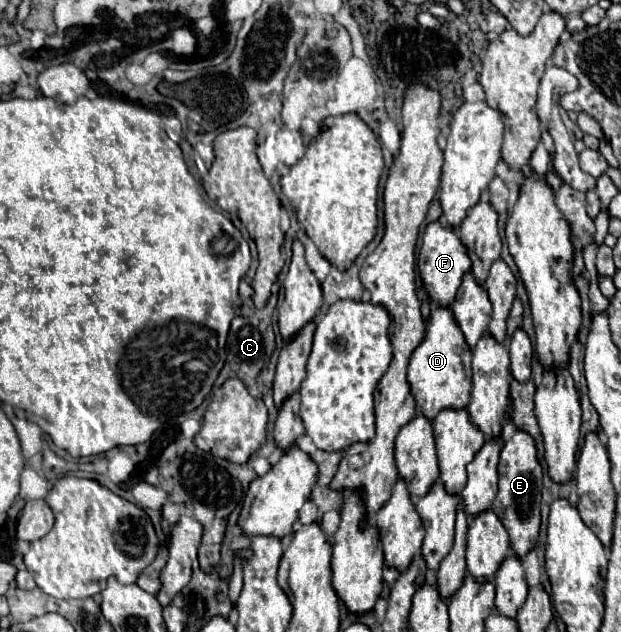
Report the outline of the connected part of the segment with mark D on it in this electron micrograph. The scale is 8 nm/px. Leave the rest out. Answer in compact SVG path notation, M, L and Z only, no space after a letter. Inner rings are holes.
M439 305L429 319L421 345L413 351L407 371L411 393L427 419L433 419L441 409L461 409L469 403L471 393L471 347L465 341L461 327L449 307Z

